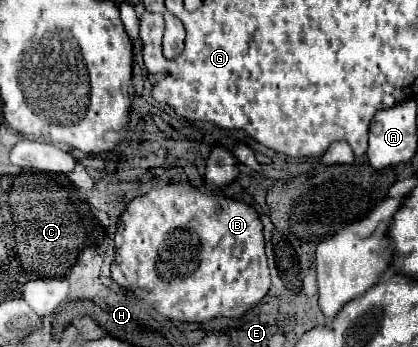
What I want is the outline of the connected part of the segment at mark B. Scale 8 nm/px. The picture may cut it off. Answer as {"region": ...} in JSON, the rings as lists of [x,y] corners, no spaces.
{"region":[[[215,144],[206,160],[202,186],[192,186],[190,182],[170,182],[168,186],[154,188],[144,196],[132,198],[120,216],[114,234],[112,280],[118,286],[134,292],[158,314],[184,322],[208,322],[218,316],[240,318],[248,308],[258,304],[270,288],[262,222],[250,204],[222,194],[226,182],[235,180],[239,174],[236,166],[237,160],[233,153]]]}

